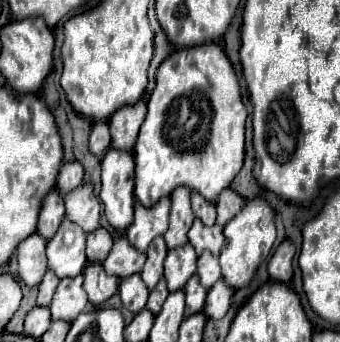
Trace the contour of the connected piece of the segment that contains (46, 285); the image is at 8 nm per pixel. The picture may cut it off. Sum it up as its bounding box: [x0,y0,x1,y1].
[37,269,59,307]

